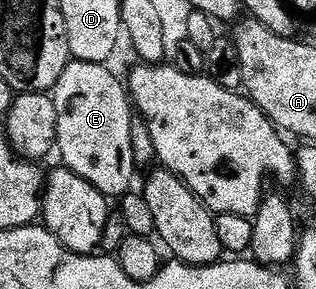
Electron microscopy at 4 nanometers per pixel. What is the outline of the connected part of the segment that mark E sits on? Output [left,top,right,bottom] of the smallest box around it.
[51,60,135,199]

